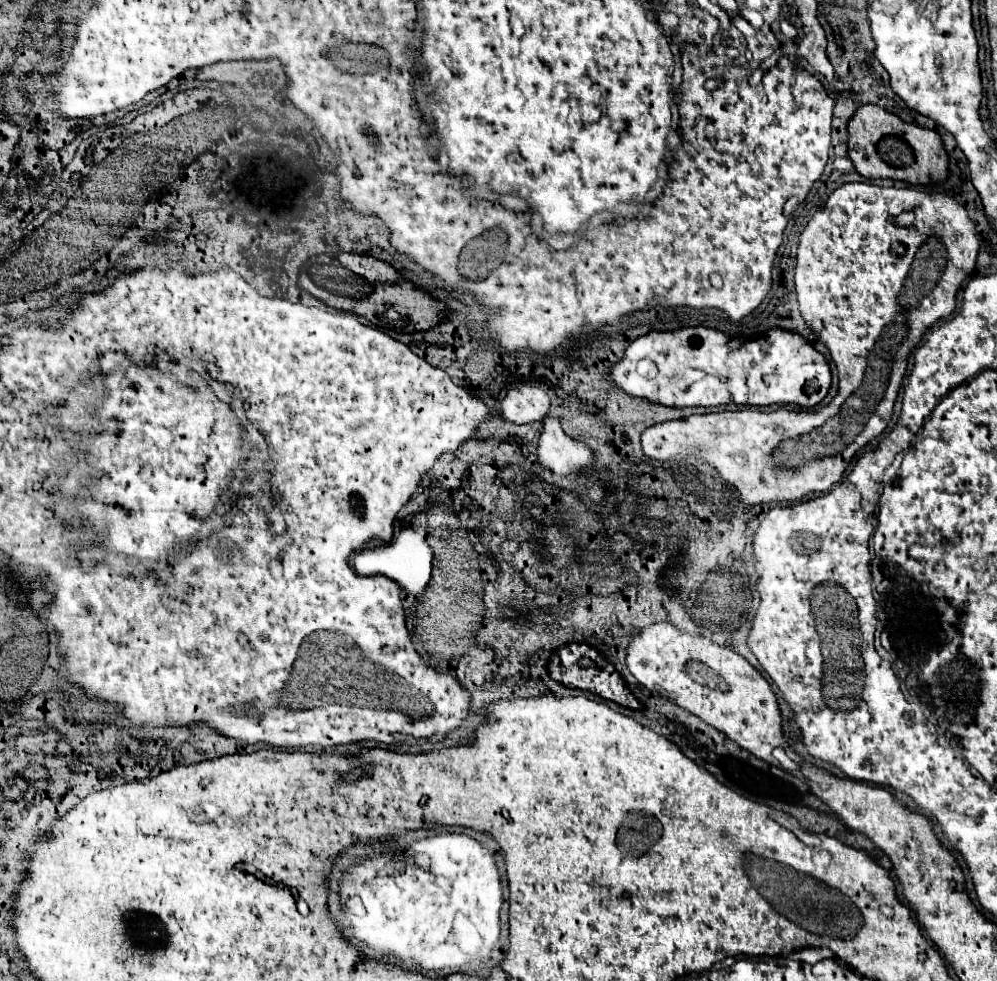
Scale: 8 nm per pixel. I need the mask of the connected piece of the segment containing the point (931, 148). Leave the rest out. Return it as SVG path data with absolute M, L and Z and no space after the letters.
M861 105L849 121L849 159L867 179L899 179L911 185L931 185L947 179L947 153L939 133L907 123L879 105Z

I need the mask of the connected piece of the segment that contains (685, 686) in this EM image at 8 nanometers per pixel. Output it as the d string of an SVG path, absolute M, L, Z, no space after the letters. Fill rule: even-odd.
M661 621L631 635L625 665L633 673L633 677L651 693L669 699L707 725L723 731L731 741L741 745L741 749L779 767L779 761L773 759L771 751L779 745L787 747L787 743L781 731L781 713L775 693L763 679L763 675L755 671L739 653L715 645L711 639L705 639L699 633L687 633L677 629L669 621ZM689 661L701 661L707 663L707 667L719 671L719 677L727 683L727 691L699 687L697 683L693 683L685 675L685 665Z

